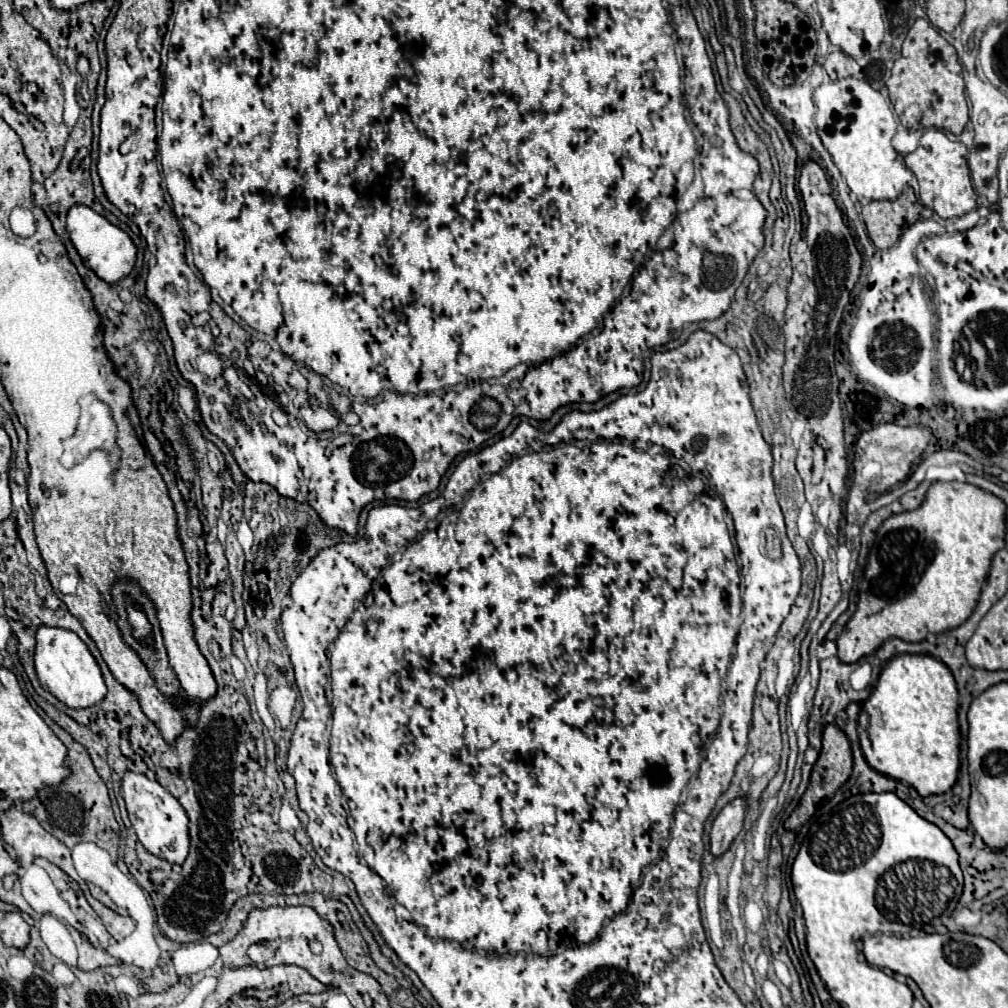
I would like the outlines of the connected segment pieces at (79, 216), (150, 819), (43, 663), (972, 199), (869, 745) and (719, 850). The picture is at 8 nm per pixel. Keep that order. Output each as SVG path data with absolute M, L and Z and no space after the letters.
M75 205L67 213L67 231L69 231L71 243L77 249L77 253L81 255L83 263L105 283L117 283L131 273L131 269L135 265L137 249L135 249L131 237L125 231L121 231L119 227L111 225L103 215L95 213L93 209L89 209L85 205Z
M127 771L123 775L121 789L123 789L123 799L127 803L131 825L141 845L149 853L161 859L167 859L171 863L183 863L189 853L189 829L187 829L189 819L183 807L177 803L177 799L169 791L165 791L157 781L151 781L145 775L139 775L133 771Z
M39 627L33 659L41 687L47 689L51 695L55 695L67 707L75 707L75 709L91 707L99 703L107 693L97 661L89 653L87 645L69 629Z
M927 129L921 137L917 151L905 157L907 167L919 181L919 199L925 207L935 211L941 219L953 219L965 215L977 207L977 193L971 185L971 173L967 167L967 147L948 137L941 130Z
M897 655L887 667L881 671L877 685L871 689L869 699L861 705L859 715L859 743L867 763L897 781L909 783L917 789L921 797L947 793L955 781L959 771L959 723L957 723L957 687L955 679L945 667L945 663L937 661L929 655Z
M735 799L723 807L723 811L713 821L711 829L711 855L721 857L737 837L743 827L745 817L745 799Z

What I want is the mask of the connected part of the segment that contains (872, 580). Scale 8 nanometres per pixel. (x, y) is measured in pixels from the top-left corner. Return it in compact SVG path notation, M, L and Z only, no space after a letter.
M931 483L921 507L891 515L877 529L869 565L863 573L863 581L859 581L857 611L837 637L839 659L843 663L855 663L871 655L891 637L913 643L923 641L927 633L943 633L959 627L973 613L989 573L991 557L1001 547L1005 547L1005 503L999 497L971 483Z

